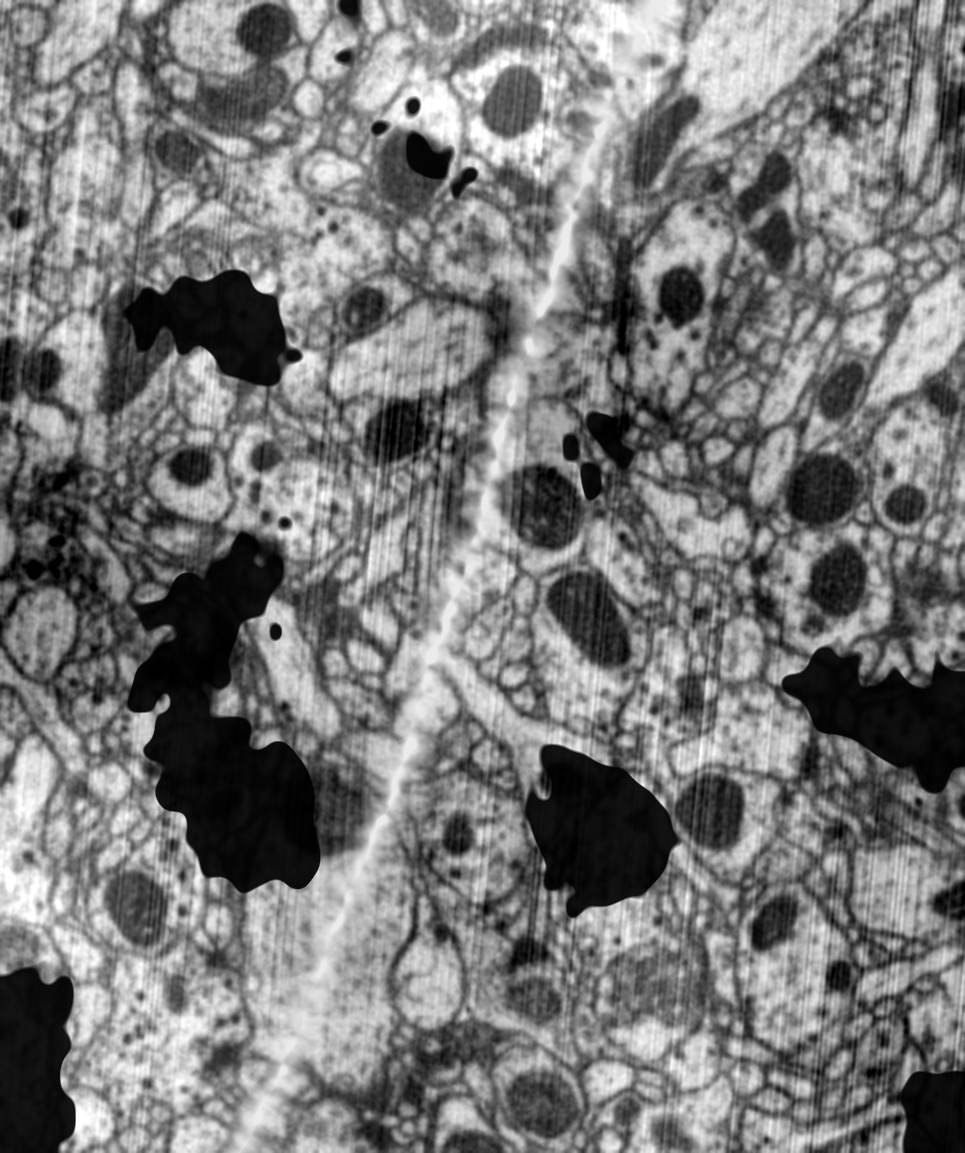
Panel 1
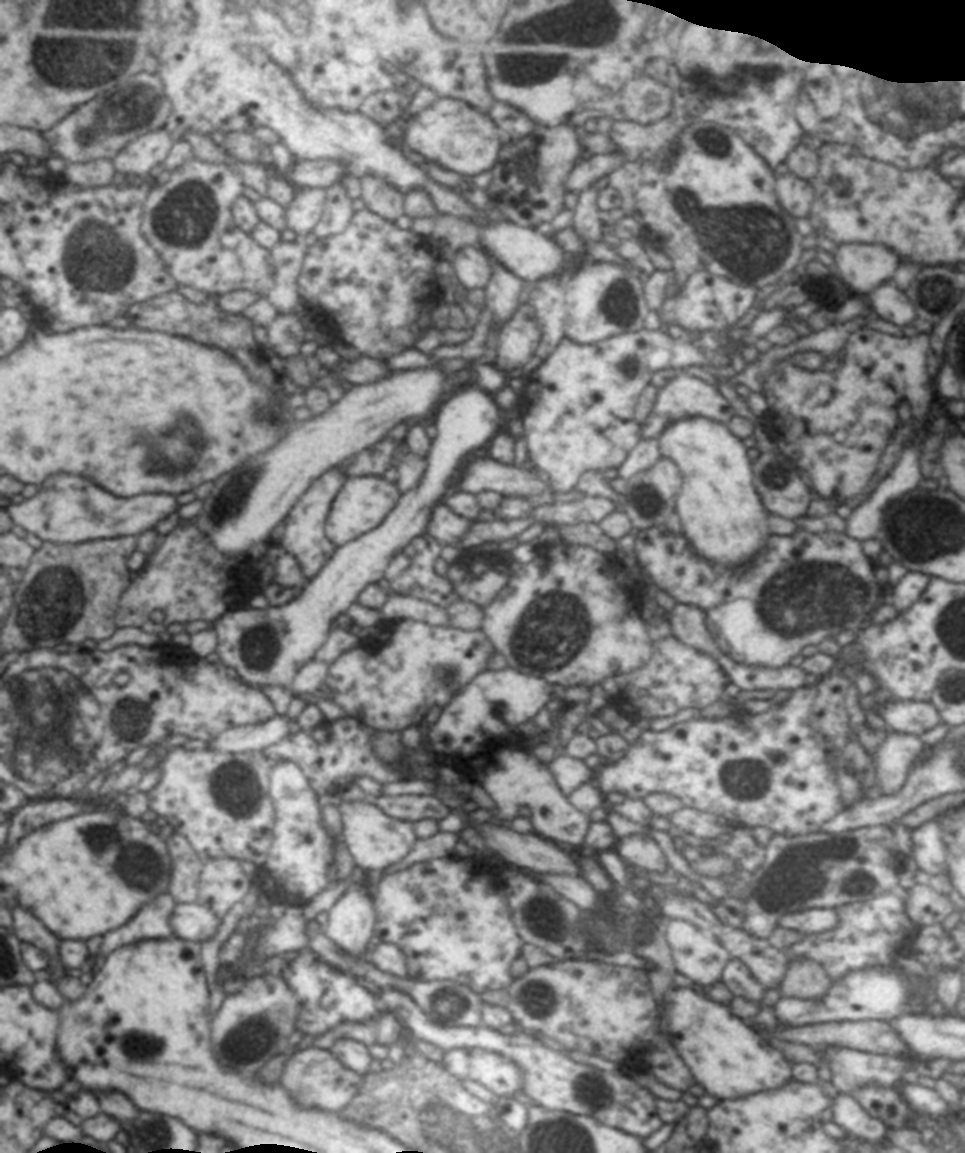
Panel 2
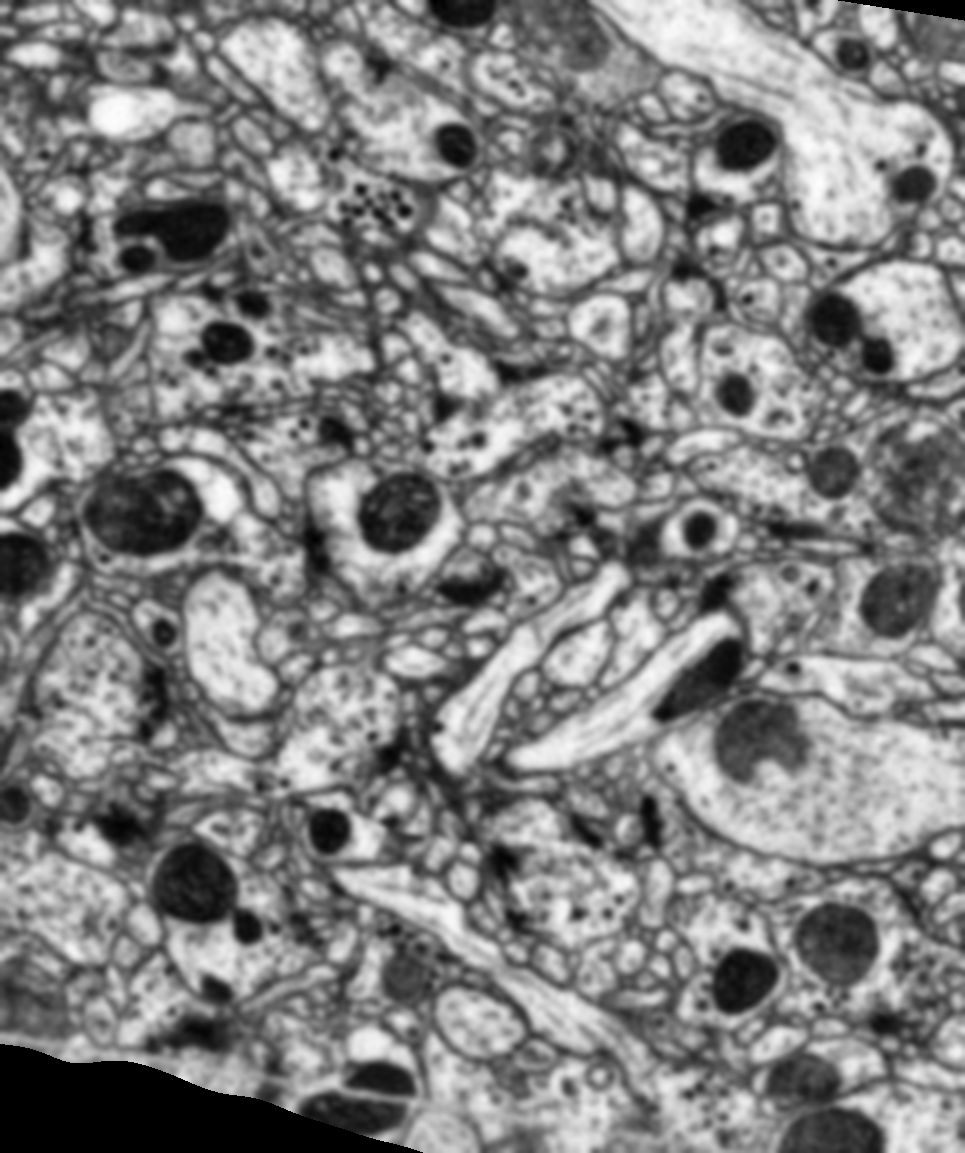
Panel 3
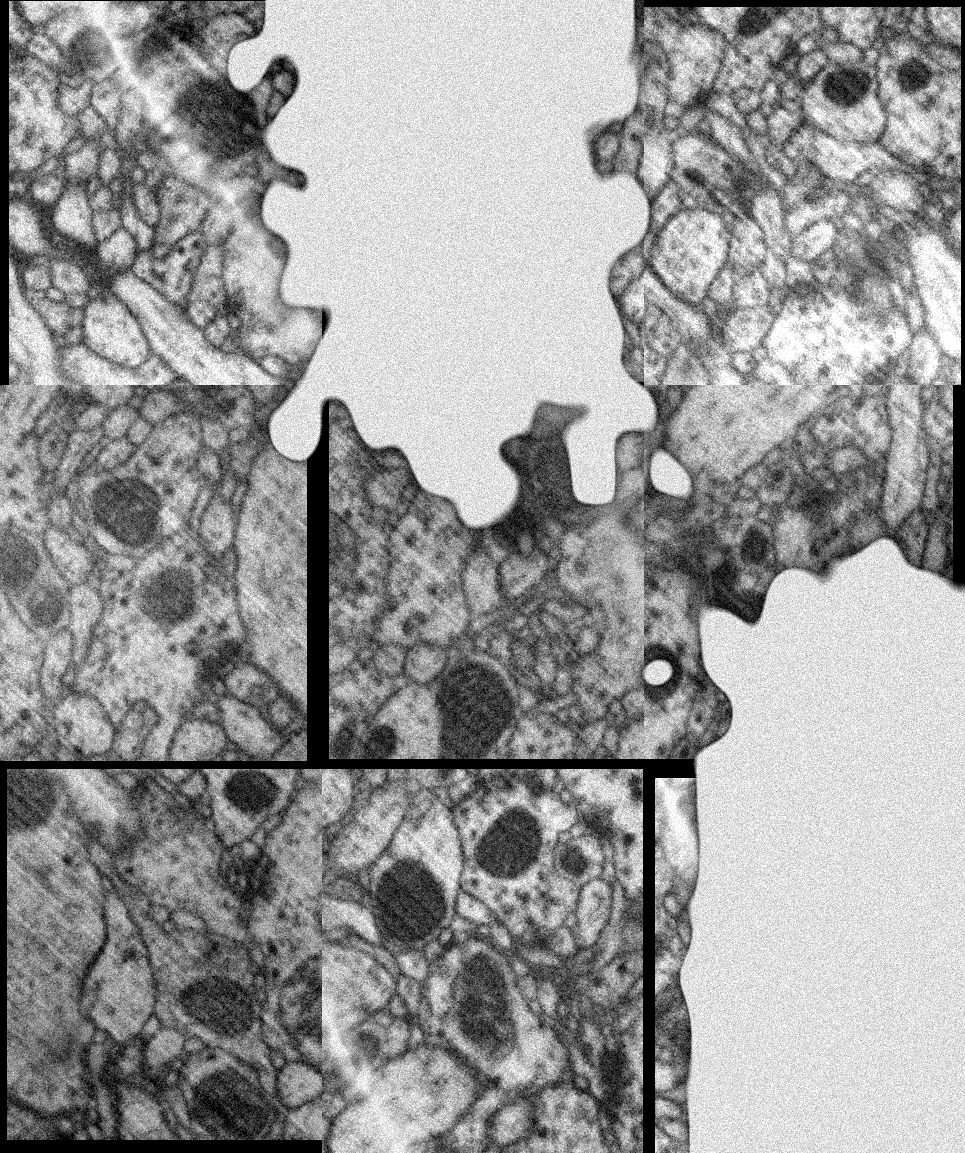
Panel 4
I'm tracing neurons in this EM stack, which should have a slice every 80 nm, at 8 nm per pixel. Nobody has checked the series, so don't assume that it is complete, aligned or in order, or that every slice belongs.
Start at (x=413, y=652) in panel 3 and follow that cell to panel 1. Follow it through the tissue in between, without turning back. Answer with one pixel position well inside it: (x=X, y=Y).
(x=377, y=617)

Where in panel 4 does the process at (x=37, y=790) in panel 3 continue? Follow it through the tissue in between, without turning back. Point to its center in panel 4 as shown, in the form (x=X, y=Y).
(x=520, y=574)

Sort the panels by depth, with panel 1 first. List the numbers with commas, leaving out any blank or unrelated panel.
1, 4, 2, 3

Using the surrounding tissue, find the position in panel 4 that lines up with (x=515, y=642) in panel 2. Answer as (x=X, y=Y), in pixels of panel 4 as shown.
(x=226, y=148)

